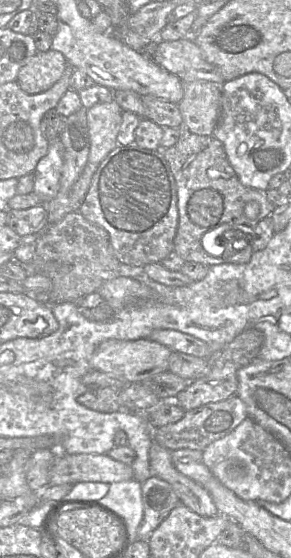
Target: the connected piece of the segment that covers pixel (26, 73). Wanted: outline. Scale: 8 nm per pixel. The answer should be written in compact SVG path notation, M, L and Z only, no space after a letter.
M56 50L37 51L18 72L16 82L28 94L39 94L51 88L63 75L68 62Z

